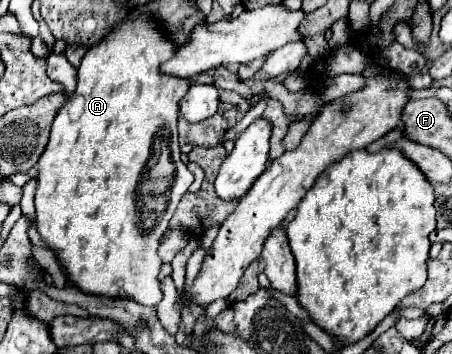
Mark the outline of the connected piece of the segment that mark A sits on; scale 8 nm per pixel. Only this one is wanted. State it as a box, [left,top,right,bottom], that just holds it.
[36,16,194,307]

